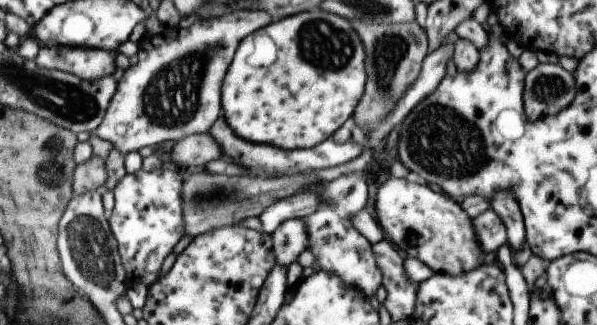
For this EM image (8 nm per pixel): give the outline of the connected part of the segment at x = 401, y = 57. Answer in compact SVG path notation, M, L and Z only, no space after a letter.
M415 20L407 24L363 24L351 22L355 34L359 36L365 54L365 76L367 80L363 94L349 119L349 125L357 126L364 135L371 132L397 104L403 92L417 80L421 62L428 53L426 34Z

